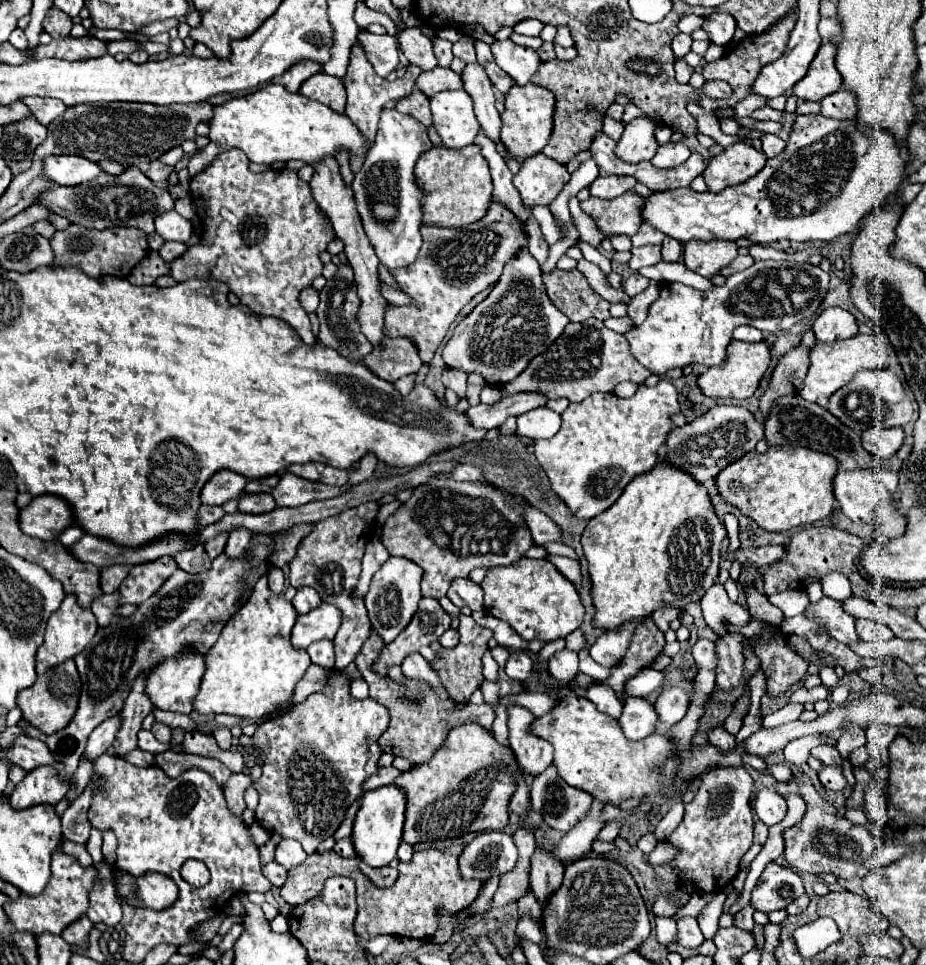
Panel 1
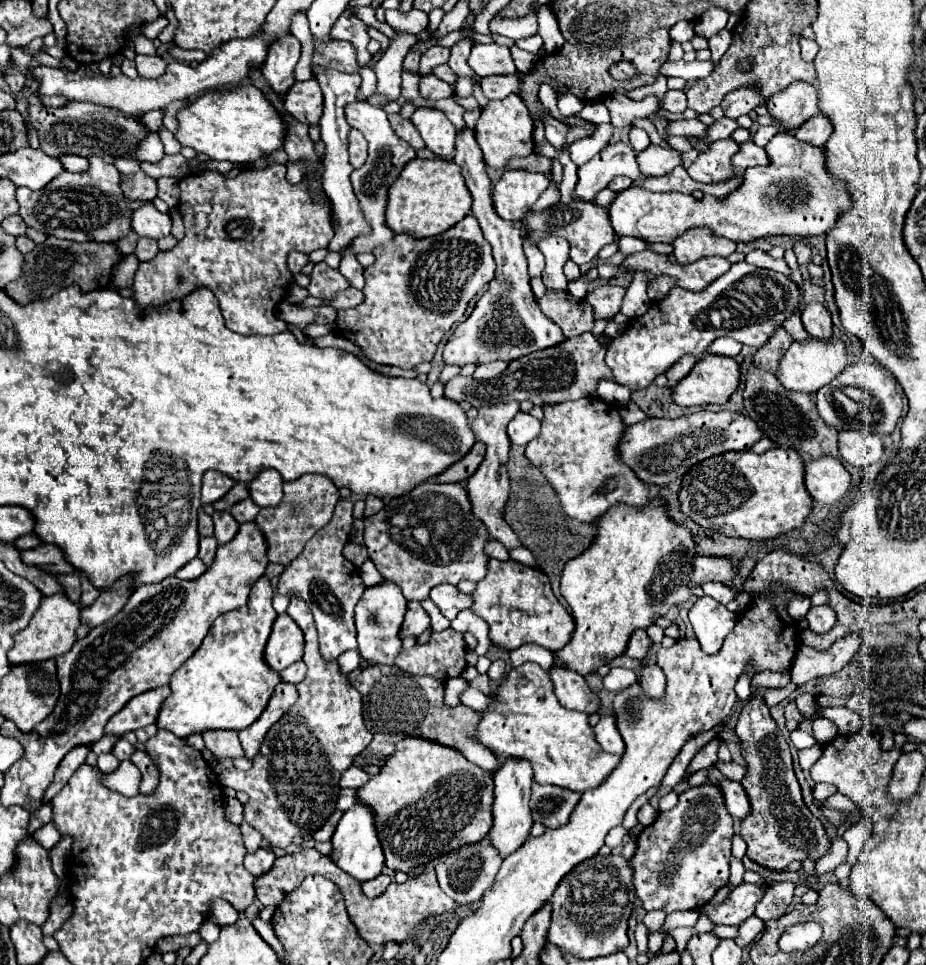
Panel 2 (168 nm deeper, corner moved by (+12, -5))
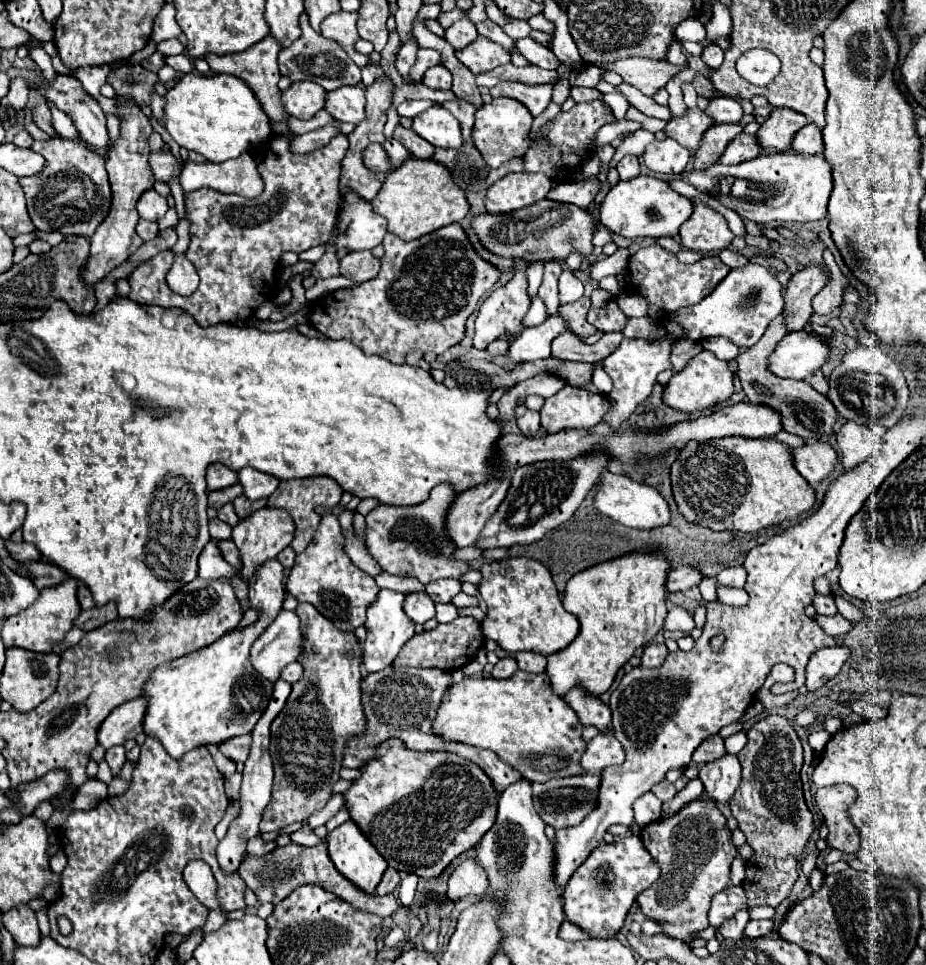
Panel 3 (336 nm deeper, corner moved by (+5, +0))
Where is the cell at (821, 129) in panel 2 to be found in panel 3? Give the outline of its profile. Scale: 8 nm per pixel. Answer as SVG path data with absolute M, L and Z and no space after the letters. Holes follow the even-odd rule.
M807 123L791 143L791 149L801 155L821 155L823 153L823 135L815 123Z

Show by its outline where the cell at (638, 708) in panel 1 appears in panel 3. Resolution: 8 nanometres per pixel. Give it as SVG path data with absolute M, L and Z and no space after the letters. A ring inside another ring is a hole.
M607 729L605 733L599 733L587 743L587 751L581 759L581 765L587 773L599 773L605 767L621 765L625 761L625 749L617 741L615 731Z

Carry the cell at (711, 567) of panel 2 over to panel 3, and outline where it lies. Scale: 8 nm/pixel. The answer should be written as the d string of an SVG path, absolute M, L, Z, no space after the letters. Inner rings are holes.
M679 565L671 569L669 579L667 579L667 589L669 591L687 591L691 587L697 587L703 579L703 573L697 571L693 565Z

